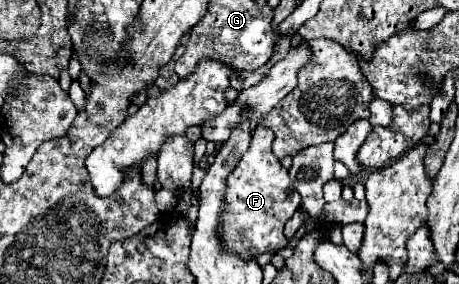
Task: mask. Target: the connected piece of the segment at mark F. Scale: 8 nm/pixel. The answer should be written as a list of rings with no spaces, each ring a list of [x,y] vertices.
[[[257,126],[253,130],[253,140],[249,150],[243,154],[235,170],[227,180],[227,210],[223,214],[221,238],[225,240],[225,248],[233,252],[245,252],[245,248],[255,248],[255,256],[265,250],[279,250],[287,244],[283,236],[285,222],[295,214],[301,206],[301,196],[293,190],[289,172],[281,166],[279,158],[273,154],[273,132],[265,126]]]

